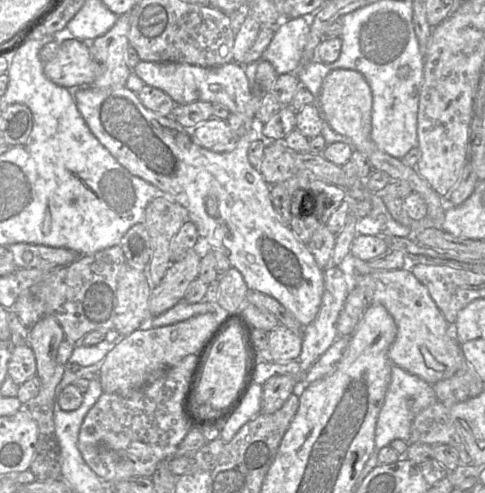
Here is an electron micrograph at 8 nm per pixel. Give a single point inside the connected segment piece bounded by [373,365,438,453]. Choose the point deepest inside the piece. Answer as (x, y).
(407, 395)

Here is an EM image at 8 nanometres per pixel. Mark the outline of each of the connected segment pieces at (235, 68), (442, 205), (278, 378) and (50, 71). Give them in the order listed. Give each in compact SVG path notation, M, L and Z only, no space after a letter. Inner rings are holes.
M140 61L133 72L146 85L158 88L168 94L176 105L205 101L221 104L228 108L230 113L245 114L249 101L253 97L244 65L237 62L230 62L222 66L201 67L174 62Z
M334 69L324 78L321 94L316 103L319 105L323 120L335 132L348 137L353 150L363 153L369 159L373 170L387 173L392 180L407 182L413 192L423 197L427 204L427 218L432 222L432 227L441 229L447 209L446 197L439 195L416 169L383 152L371 139L373 96L366 78L352 69Z
M276 375L263 385L261 413L269 414L280 409L287 399L299 390L298 380L290 375Z
M71 39L59 45L56 56L44 64L43 71L53 83L74 91L92 86L99 66L91 56L88 42Z

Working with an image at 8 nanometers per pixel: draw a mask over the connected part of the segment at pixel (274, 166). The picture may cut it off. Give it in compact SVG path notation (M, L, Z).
M284 139L266 146L259 172L270 186L286 181L297 172L293 152Z

